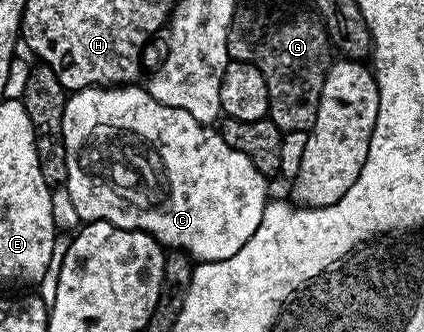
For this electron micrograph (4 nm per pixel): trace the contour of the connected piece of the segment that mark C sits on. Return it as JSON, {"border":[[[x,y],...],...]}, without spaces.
{"border":[[[138,86],[85,87],[73,92],[67,98],[62,118],[62,140],[68,157],[68,177],[64,186],[68,197],[72,197],[72,205],[76,209],[79,220],[86,223],[104,221],[116,225],[120,229],[143,231],[152,236],[157,243],[161,243],[163,248],[170,251],[182,251],[185,255],[189,255],[191,260],[198,263],[224,261],[228,257],[240,253],[240,249],[244,249],[244,245],[252,237],[252,233],[256,233],[264,215],[268,202],[267,176],[259,173],[256,165],[252,165],[252,161],[248,161],[248,157],[244,157],[244,153],[232,149],[232,145],[228,145],[228,141],[224,141],[224,137],[213,126],[196,121],[196,117],[192,117],[192,113],[188,113],[184,109],[176,109],[172,105],[164,105],[160,101],[156,101],[150,96],[150,92],[145,86]]]}

